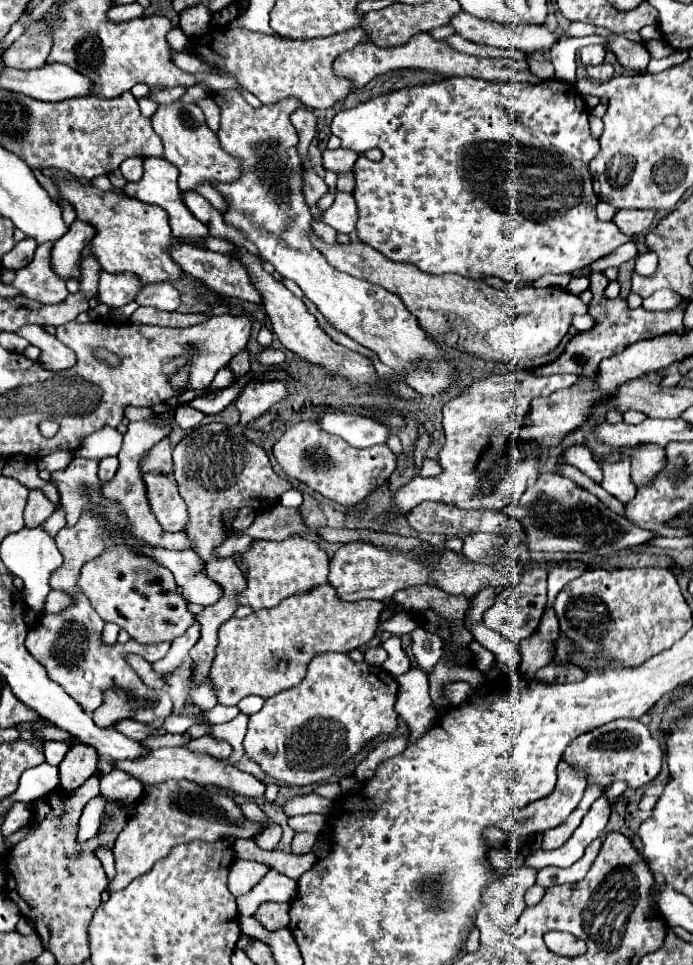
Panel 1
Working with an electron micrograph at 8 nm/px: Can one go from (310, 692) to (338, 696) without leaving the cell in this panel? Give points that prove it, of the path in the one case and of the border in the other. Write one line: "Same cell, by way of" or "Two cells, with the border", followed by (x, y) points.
Same cell, by way of (313, 698)

